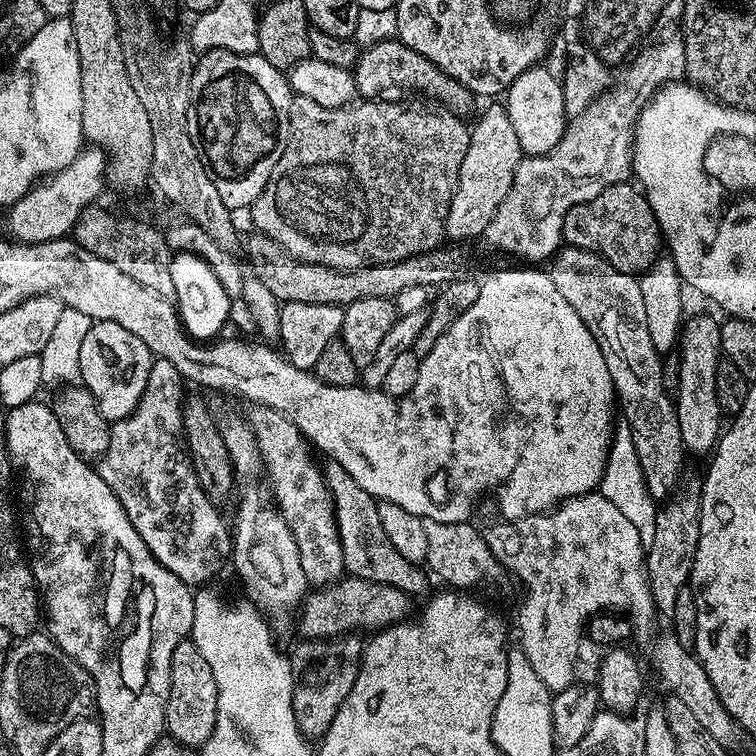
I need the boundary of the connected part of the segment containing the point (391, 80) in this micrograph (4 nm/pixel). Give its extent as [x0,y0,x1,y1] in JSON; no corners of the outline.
[354,38,470,110]

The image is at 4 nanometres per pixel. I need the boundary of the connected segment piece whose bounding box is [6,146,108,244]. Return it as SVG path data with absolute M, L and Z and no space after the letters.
M95 146L85 147L74 158L74 162L70 162L70 166L53 172L51 176L45 176L43 180L33 184L31 190L25 196L18 198L18 202L14 202L7 209L8 232L12 235L9 237L22 244L41 244L51 240L65 239L75 229L78 218L84 210L93 207L99 201L96 199L99 198L100 191L106 188L107 170L108 157L105 156L104 151Z

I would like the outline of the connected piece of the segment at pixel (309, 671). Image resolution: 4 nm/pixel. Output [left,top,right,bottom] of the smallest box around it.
[292,634,365,741]

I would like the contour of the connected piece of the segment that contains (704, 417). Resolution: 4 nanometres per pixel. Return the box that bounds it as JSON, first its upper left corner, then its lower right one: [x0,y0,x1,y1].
[674,316,722,453]

